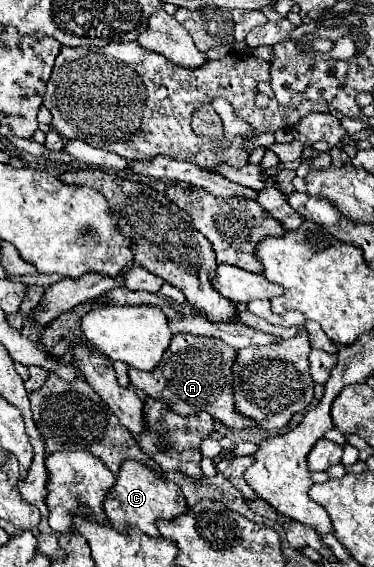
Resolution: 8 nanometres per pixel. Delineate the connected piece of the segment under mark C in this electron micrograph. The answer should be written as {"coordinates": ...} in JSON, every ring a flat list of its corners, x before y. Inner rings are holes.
{"coordinates":[[126,460,124,466,120,468,118,480,108,494,104,508,110,518,112,528,116,528,118,532,128,532,130,528,138,528,152,538,160,538,160,532,156,528,158,520,172,520,188,510,184,494,180,492,180,488,176,484,164,482,162,478,154,476,154,472,150,472,150,468,146,468,144,464,134,462,134,460]]}

